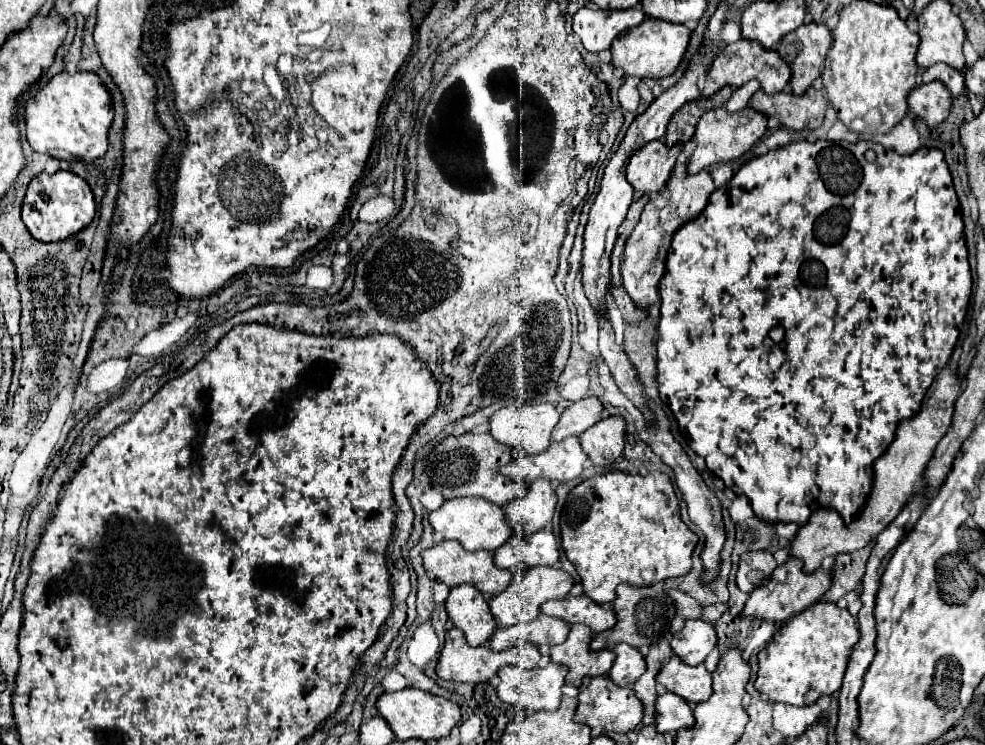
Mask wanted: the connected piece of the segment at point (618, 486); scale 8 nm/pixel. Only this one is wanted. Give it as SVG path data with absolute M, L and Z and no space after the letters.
M613 470L587 478L569 492L565 510L561 514L561 540L567 558L575 564L581 576L585 594L599 604L607 604L615 600L615 590L621 582L633 586L651 586L667 578L685 576L691 570L691 554L699 538L681 520L679 500L667 474L653 472L645 476L633 476Z

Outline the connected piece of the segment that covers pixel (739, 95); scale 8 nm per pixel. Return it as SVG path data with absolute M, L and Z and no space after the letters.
M751 80L751 82L747 82L745 86L737 88L737 90L733 92L731 100L725 104L725 110L731 114L731 112L737 112L737 110L747 108L747 102L749 102L749 98L755 94L757 88L759 88L759 82L755 82L755 80Z

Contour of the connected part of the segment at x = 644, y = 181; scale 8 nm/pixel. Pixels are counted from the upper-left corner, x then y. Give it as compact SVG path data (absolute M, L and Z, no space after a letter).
M661 140L639 148L627 164L627 180L641 194L659 192L675 166L675 160L681 152L681 144L667 148Z

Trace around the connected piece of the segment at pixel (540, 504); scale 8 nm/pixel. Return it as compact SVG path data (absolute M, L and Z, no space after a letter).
M539 478L529 484L527 494L503 506L509 524L525 534L533 534L543 530L555 512L557 494L551 488L551 482Z

